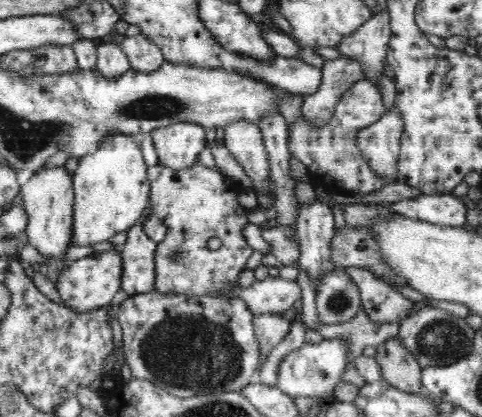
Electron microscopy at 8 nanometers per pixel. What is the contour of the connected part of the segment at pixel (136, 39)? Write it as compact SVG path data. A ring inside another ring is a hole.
M142 33L132 37L125 37L121 43L124 53L128 55L130 66L140 72L158 70L164 62L162 49L156 43L146 39Z

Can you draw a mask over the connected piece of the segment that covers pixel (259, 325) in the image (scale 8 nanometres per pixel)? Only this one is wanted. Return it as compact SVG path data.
M260 313L253 318L254 334L258 339L258 349L260 349L260 366L250 382L258 384L260 382L260 371L268 353L290 332L292 321L288 321L282 314Z

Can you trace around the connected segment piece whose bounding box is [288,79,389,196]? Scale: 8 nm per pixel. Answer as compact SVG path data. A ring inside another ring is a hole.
M366 79L354 82L334 108L334 118L322 128L313 128L311 122L302 116L288 130L288 149L308 170L310 184L321 188L328 196L334 194L363 196L383 190L389 180L381 178L364 161L357 144L358 132L375 124L385 114L380 89Z

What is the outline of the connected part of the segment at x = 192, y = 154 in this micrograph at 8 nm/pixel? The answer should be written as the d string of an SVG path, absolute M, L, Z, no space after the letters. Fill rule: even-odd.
M178 122L154 130L151 135L159 157L158 165L174 170L198 165L200 152L207 148L207 130L200 124Z

